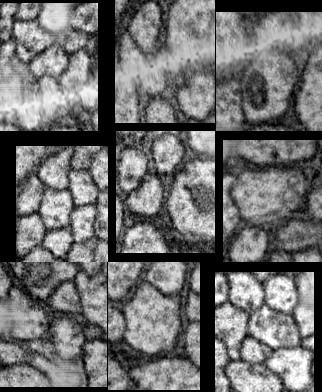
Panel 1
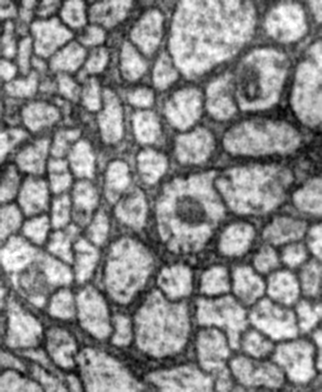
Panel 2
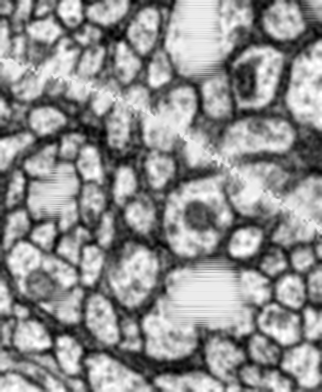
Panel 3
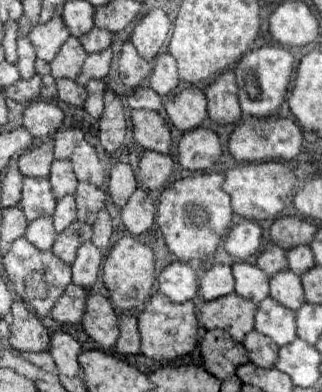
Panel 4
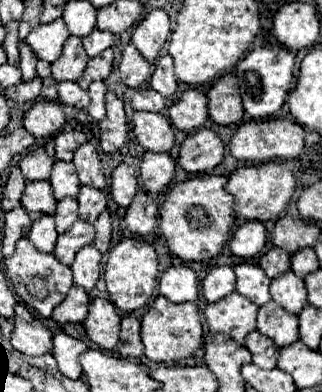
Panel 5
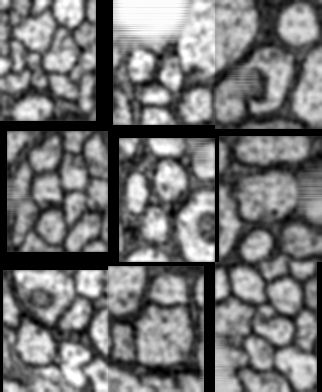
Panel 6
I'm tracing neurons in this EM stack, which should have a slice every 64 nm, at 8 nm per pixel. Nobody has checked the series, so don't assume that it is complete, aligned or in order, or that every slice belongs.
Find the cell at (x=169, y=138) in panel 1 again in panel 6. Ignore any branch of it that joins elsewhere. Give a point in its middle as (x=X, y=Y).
(x=171, y=181)

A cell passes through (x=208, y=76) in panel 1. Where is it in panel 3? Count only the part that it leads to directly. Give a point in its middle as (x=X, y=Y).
(x=179, y=107)

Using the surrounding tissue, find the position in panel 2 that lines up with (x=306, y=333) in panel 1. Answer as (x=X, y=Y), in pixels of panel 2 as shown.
(x=307, y=325)

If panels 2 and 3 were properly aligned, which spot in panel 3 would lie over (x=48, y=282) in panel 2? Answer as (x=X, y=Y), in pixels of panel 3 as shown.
(x=53, y=285)

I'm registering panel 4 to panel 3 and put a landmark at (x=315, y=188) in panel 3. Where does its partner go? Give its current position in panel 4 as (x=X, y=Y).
(x=321, y=191)

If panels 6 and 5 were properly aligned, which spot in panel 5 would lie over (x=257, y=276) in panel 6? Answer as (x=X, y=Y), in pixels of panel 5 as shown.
(x=263, y=276)

